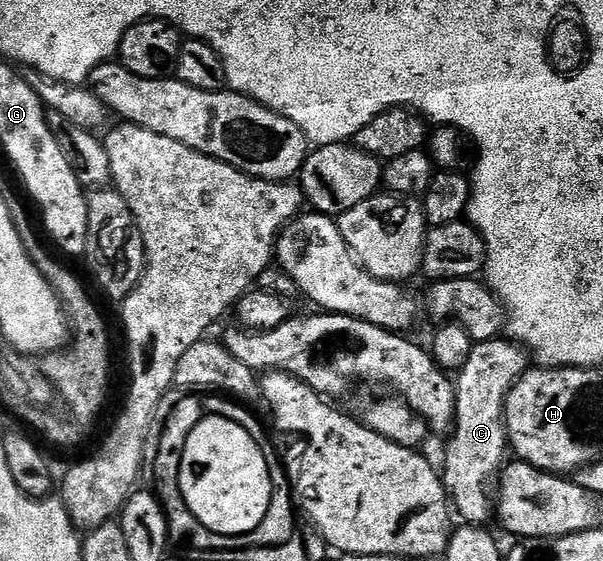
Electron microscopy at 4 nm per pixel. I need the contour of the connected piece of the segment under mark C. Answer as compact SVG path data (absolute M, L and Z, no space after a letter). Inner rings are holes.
M499 336L487 342L475 342L472 352L468 356L468 364L457 371L456 412L454 425L449 435L450 443L446 446L446 459L440 462L442 484L446 488L449 501L453 509L462 517L466 524L486 524L492 518L492 491L496 486L496 479L507 465L508 439L506 436L506 397L510 389L516 384L518 377L528 369L528 354L519 343Z

